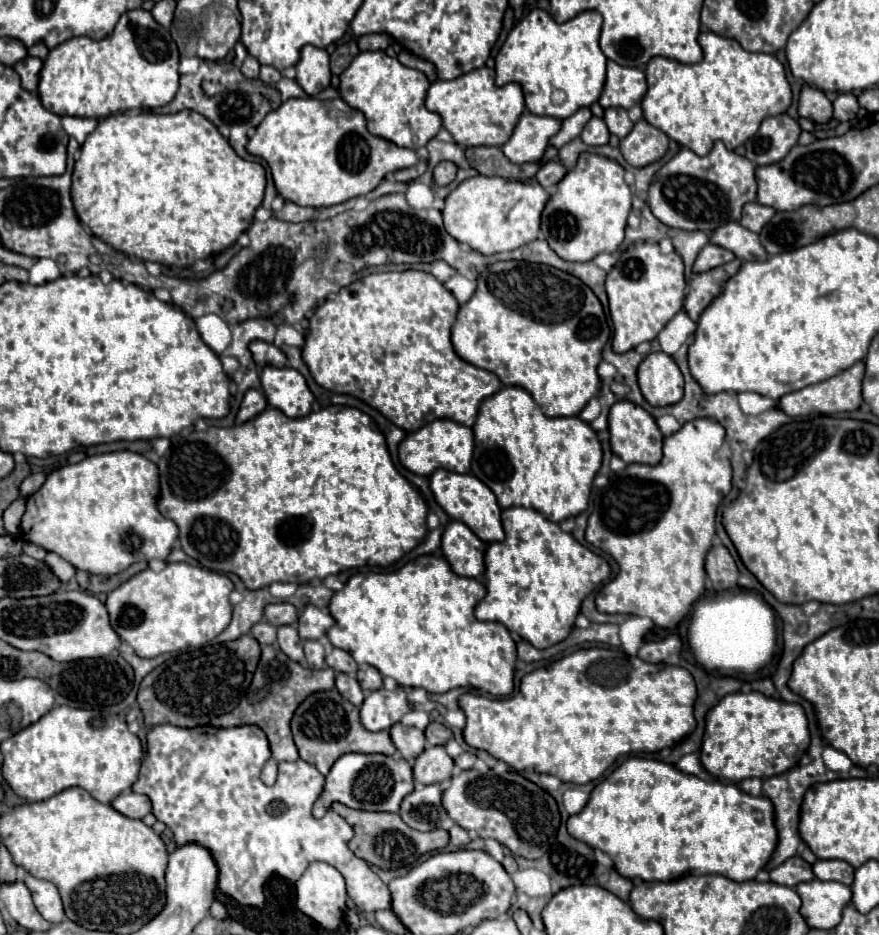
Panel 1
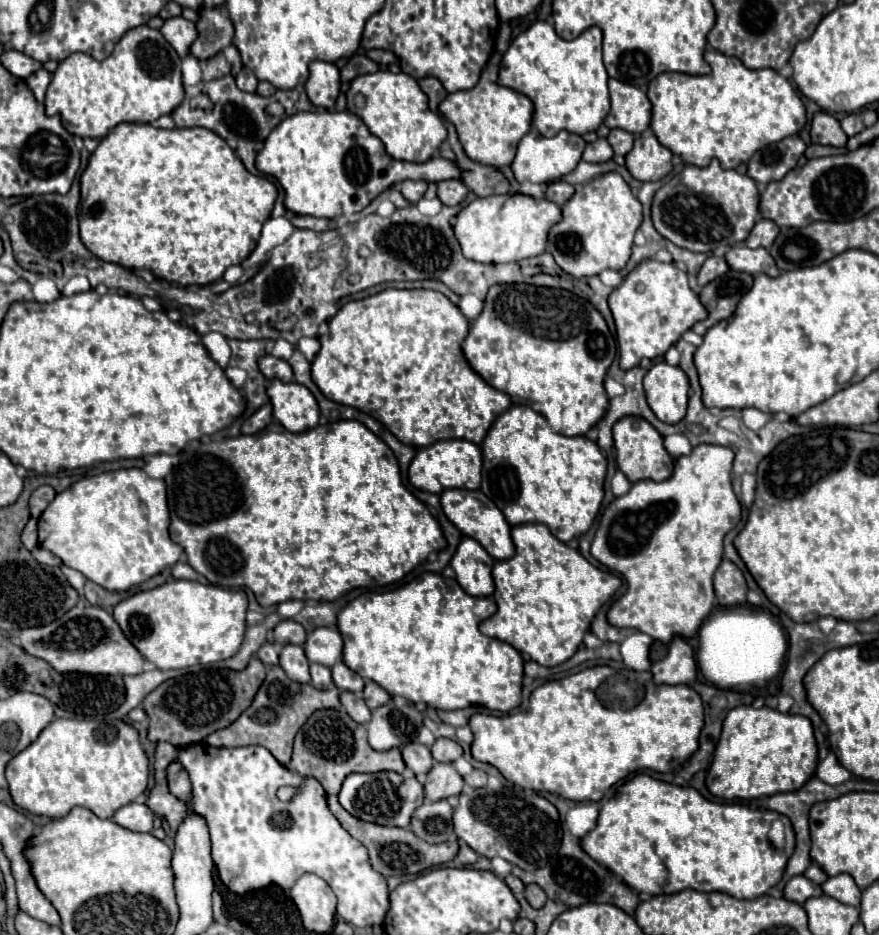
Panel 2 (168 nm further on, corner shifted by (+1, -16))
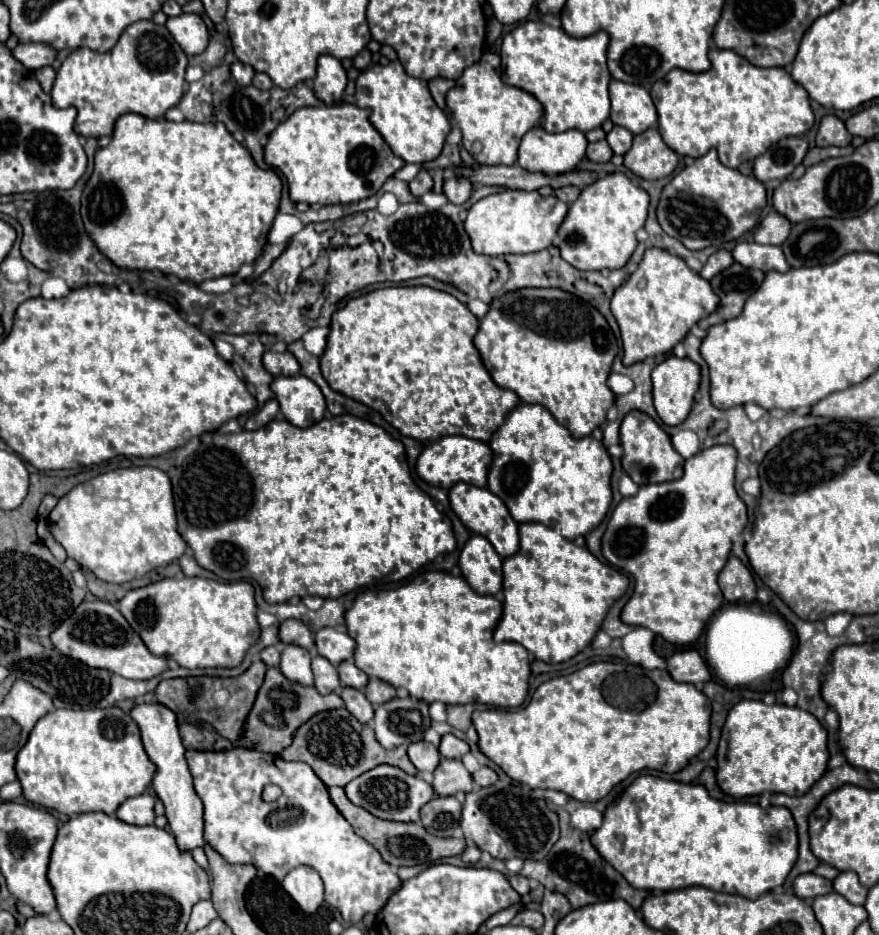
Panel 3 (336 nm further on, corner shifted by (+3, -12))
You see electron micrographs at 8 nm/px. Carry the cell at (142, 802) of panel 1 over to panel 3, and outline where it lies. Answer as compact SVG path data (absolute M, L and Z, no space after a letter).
M148 792L134 796L134 798L128 798L118 808L116 816L126 824L136 824L136 826L154 824L154 798Z

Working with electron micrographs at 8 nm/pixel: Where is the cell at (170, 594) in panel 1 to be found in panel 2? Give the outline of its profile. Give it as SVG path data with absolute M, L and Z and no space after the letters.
M168 580L166 584L138 592L120 604L114 606L114 620L118 622L124 636L134 644L134 648L156 668L170 670L170 668L186 668L194 664L206 664L216 660L226 660L238 652L242 644L242 636L246 630L246 608L248 598L244 590L224 590L218 586L204 586L192 580Z

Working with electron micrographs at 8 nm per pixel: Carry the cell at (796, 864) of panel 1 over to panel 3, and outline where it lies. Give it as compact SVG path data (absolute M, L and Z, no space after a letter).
M810 872L810 874L798 876L798 878L794 880L794 892L796 892L796 896L800 896L802 900L812 902L812 900L814 900L816 896L820 896L820 894L830 894L830 892L834 892L834 886L832 886L830 880L818 876L818 874L814 874L814 872Z

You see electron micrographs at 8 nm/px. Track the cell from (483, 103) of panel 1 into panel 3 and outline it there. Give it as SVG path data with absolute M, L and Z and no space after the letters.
M486 52L476 64L464 70L456 86L446 94L446 104L462 130L462 144L480 166L514 164L518 160L518 146L522 136L542 124L544 108L528 92L508 86L500 78L500 56Z

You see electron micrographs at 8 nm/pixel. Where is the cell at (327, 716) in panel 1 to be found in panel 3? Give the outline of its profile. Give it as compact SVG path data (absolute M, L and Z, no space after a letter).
M336 708L312 716L306 724L302 724L296 730L292 746L288 746L280 756L284 760L306 762L326 786L346 786L350 780L358 778L360 774L380 764L396 766L412 776L418 774L414 764L406 756L406 748L396 748L396 750L382 748L374 736L372 726L358 722L346 708Z

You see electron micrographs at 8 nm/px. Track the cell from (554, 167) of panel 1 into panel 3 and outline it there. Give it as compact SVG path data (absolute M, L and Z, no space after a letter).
M568 186L568 188L558 188L558 190L554 190L554 194L556 194L556 198L560 198L562 202L566 202L566 204L572 204L578 196L580 196L580 188L576 188L576 186Z

